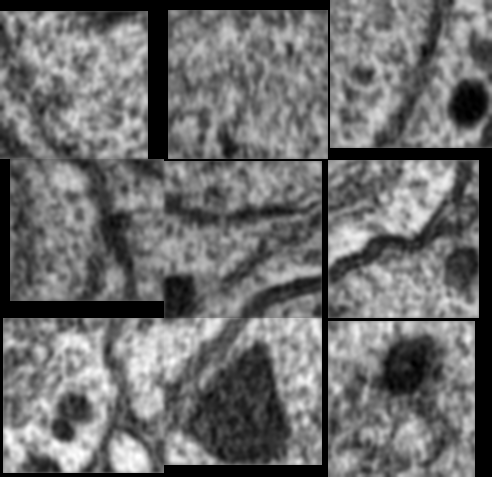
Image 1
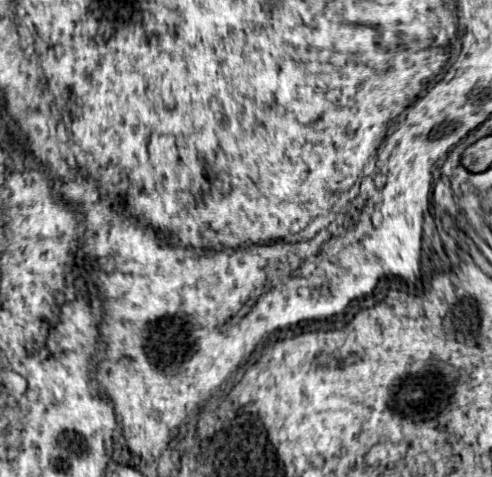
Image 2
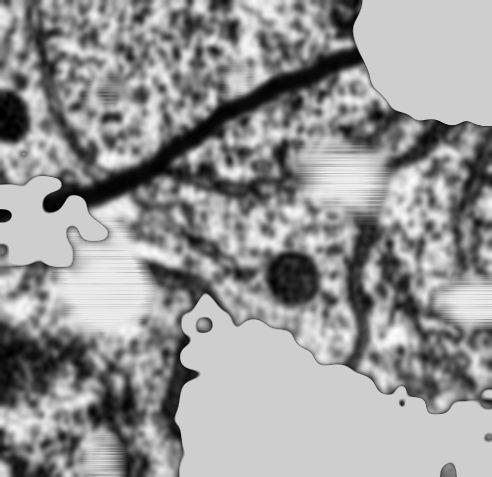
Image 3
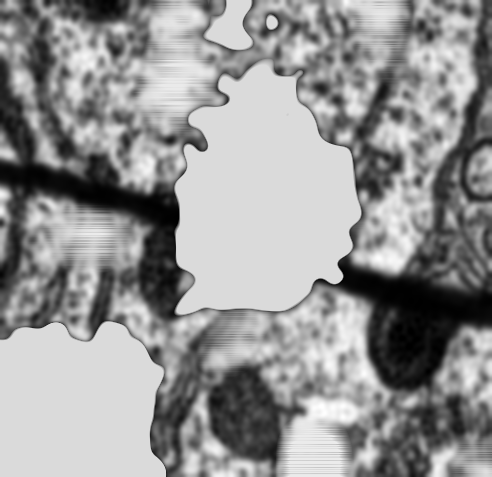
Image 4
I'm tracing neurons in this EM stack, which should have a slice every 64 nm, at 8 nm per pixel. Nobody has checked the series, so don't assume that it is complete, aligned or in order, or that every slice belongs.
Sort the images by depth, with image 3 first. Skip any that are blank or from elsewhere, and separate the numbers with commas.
3, 1, 2, 4

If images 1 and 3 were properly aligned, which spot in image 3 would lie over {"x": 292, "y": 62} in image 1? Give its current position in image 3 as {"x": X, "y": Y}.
{"x": 175, "y": 67}

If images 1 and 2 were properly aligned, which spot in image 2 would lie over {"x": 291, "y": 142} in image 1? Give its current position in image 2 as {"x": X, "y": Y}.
{"x": 286, "y": 176}

